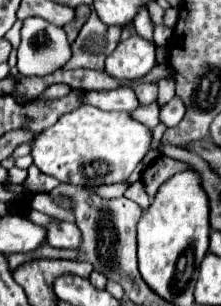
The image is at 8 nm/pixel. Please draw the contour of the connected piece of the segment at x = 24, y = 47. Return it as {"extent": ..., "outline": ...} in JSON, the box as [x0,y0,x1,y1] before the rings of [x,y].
{"extent":[17,18,71,76],"outline":[[[25,18],[17,68],[23,76],[45,76],[63,68],[71,58],[71,46],[63,28],[45,18]]]}

